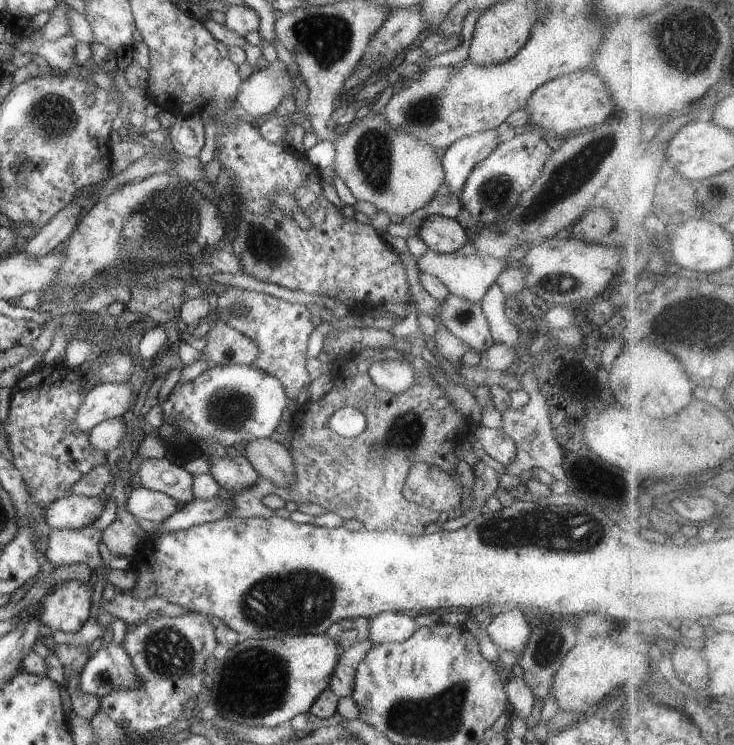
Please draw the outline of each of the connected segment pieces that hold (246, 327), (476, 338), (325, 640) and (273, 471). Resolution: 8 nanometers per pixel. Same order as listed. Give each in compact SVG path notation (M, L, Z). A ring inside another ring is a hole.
M227 287L218 296L216 314L228 327L256 342L258 358L252 366L277 378L284 385L290 401L297 398L302 388L310 385L312 380L306 369L306 352L315 327L311 321L312 313L307 306L292 304L268 294Z
M448 295L445 300L440 300L438 320L450 330L451 334L460 338L468 346L468 350L474 349L482 354L495 344L490 324L480 303Z
M326 633L315 634L315 635L296 635L293 637L280 637L277 639L244 639L239 642L236 646L233 646L227 652L221 652L211 667L211 678L209 682L210 696L215 699L216 708L218 714L229 721L230 725L242 724L252 725L254 727L266 726L268 728L274 728L280 725L288 725L289 721L294 718L297 714L306 714L309 712L312 703L322 694L326 689L329 688L331 681L331 674L335 669L336 663L340 656L340 648L335 640L328 637Z
M270 438L248 440L242 453L260 477L276 486L285 487L297 479L291 454L280 442Z

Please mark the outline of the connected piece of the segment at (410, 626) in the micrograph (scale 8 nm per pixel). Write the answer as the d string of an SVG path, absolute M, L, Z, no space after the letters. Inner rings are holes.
M388 611L369 621L369 640L374 643L401 643L411 638L419 626L410 616Z

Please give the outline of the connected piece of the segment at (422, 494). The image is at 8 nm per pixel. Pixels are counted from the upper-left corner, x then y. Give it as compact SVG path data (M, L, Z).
M412 466L404 488L404 498L433 512L448 512L460 504L460 482L438 466Z

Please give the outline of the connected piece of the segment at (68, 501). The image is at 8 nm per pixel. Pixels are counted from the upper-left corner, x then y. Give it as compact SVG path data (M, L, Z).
M72 494L50 503L45 521L51 529L81 529L92 525L104 509L102 497Z

